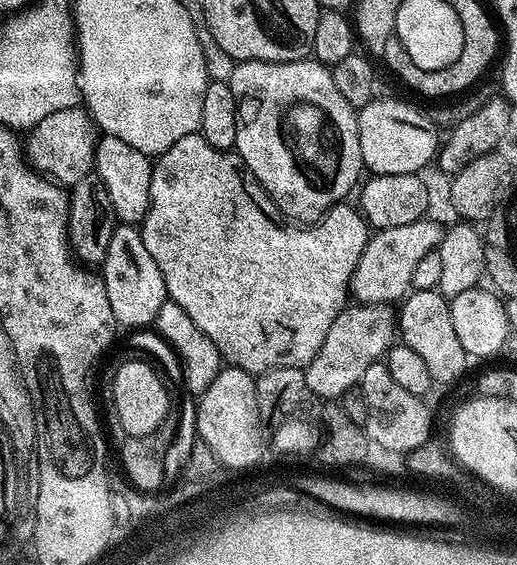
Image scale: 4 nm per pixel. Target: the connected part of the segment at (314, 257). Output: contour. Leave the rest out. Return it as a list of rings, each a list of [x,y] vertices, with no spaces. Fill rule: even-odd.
[[[200,132],[183,135],[179,143],[171,143],[171,147],[167,147],[167,151],[163,151],[153,161],[149,210],[145,220],[140,222],[139,228],[143,247],[147,247],[147,252],[151,254],[151,259],[155,259],[163,275],[168,300],[179,303],[179,307],[183,307],[183,311],[191,315],[195,327],[199,327],[199,331],[203,331],[203,335],[207,335],[207,339],[215,343],[215,347],[221,353],[222,362],[254,375],[279,367],[305,369],[311,363],[311,359],[319,355],[319,347],[323,347],[323,339],[327,339],[327,331],[331,331],[331,323],[335,323],[341,310],[346,308],[349,280],[355,271],[355,263],[359,263],[359,255],[363,255],[363,247],[369,242],[371,236],[370,226],[360,208],[353,206],[352,209],[349,203],[332,205],[319,220],[302,225],[282,223],[278,217],[276,203],[269,198],[265,188],[257,182],[255,175],[251,175],[251,171],[241,162],[236,152],[211,147],[211,143],[207,143],[207,139],[202,137]]]

